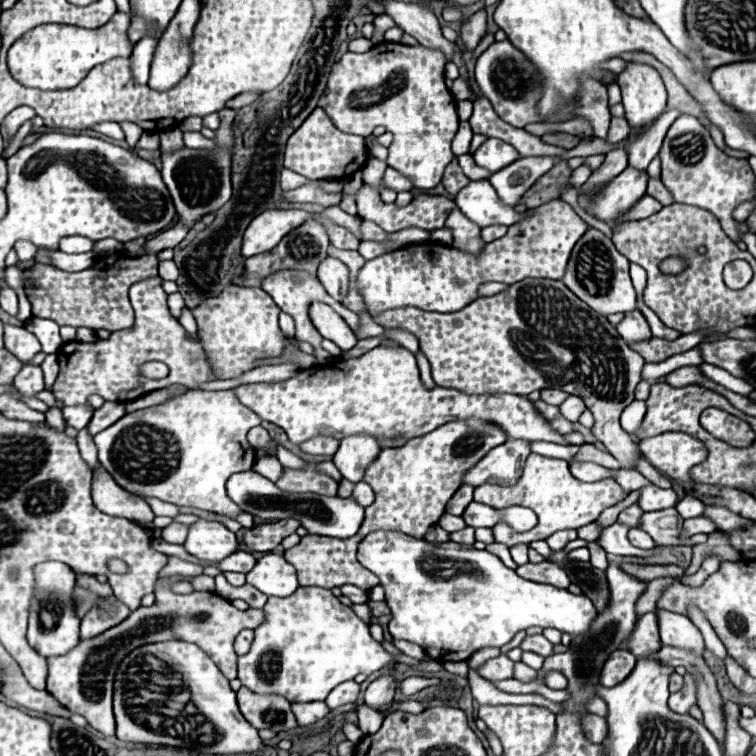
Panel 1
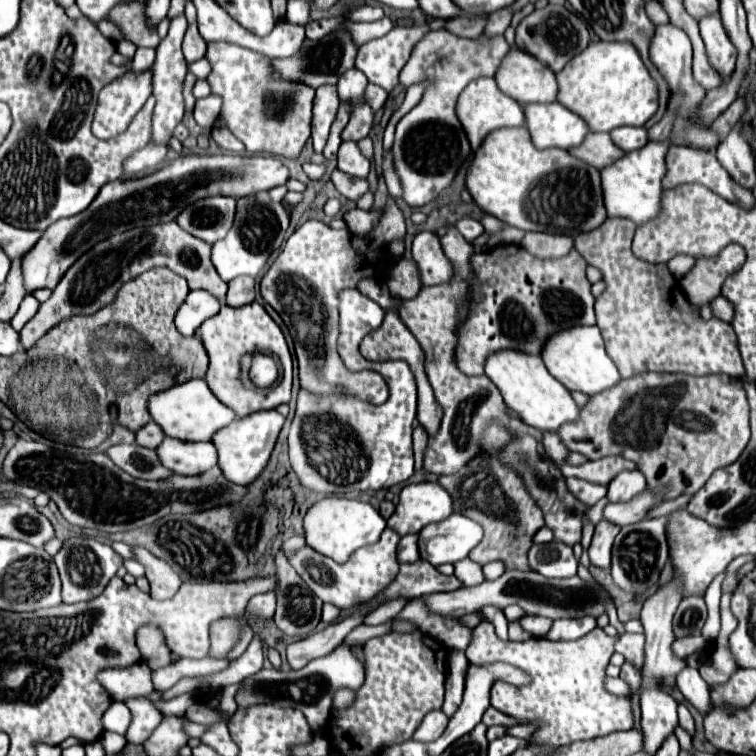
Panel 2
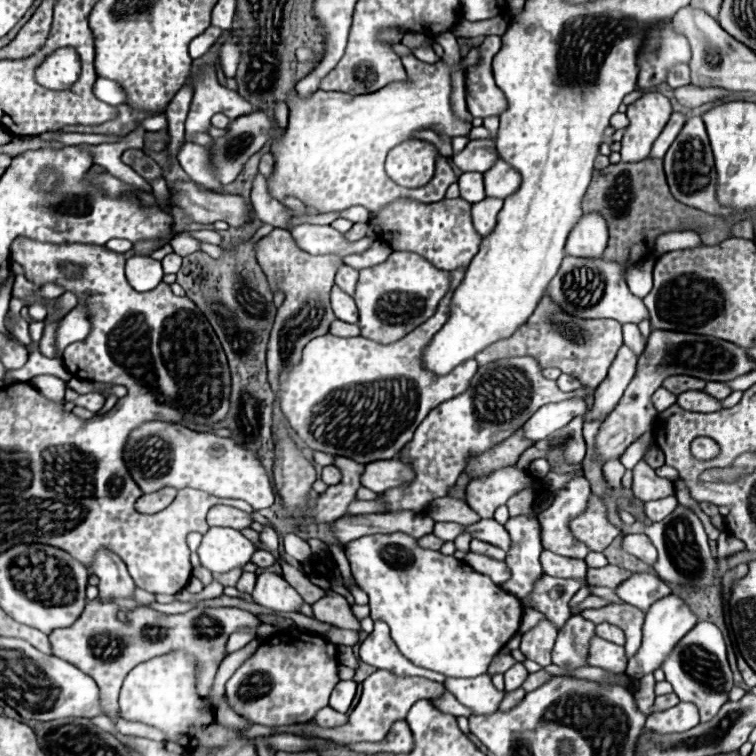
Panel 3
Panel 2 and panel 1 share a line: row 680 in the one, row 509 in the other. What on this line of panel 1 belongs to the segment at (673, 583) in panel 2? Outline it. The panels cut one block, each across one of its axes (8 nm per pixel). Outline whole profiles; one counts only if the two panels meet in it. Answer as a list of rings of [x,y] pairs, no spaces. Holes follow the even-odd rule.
[[[648,484],[648,486],[640,488],[638,506],[644,512],[674,508],[676,506],[676,492],[674,490],[666,490],[666,488],[658,488],[654,484]]]

